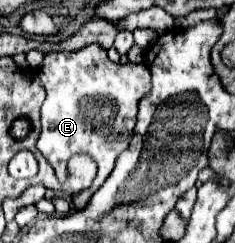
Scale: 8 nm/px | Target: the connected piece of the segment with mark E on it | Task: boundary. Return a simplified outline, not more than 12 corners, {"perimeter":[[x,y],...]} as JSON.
{"perimeter":[[100,45],[48,53],[38,151],[60,181],[90,155],[82,209],[128,149],[144,63]]}

